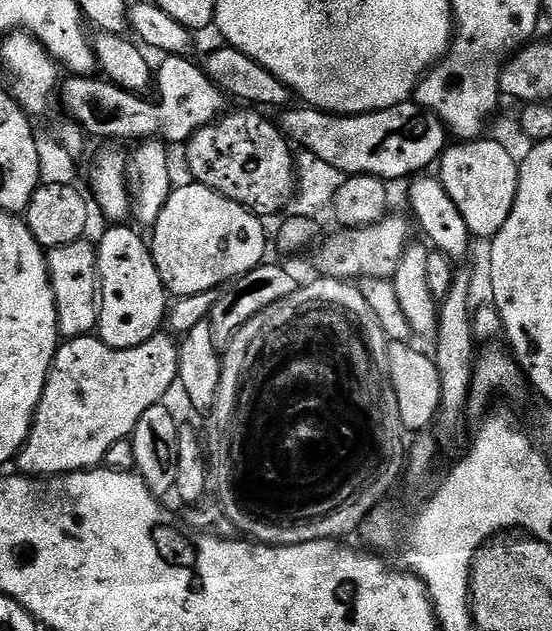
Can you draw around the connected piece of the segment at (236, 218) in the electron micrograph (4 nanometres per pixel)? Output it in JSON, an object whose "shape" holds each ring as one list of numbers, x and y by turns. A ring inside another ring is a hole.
{"shape":[[190,184,172,188,149,236,153,263,168,294,176,298,218,290,264,264,267,253,267,235,260,218,209,187]]}

